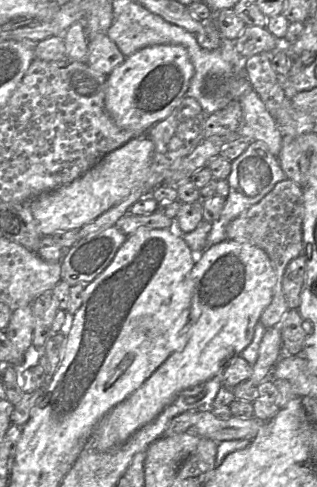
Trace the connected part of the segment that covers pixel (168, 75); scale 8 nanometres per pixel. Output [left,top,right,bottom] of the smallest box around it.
[105,44,194,133]

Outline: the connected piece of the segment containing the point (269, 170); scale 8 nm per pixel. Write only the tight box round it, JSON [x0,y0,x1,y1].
[207,140,287,247]

